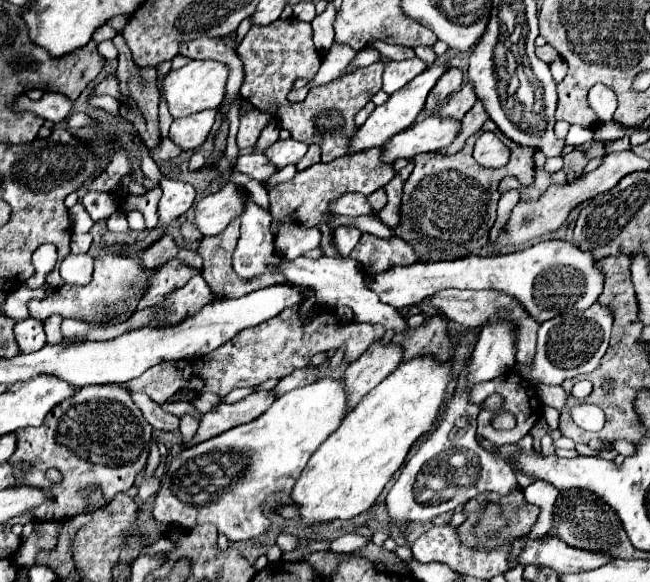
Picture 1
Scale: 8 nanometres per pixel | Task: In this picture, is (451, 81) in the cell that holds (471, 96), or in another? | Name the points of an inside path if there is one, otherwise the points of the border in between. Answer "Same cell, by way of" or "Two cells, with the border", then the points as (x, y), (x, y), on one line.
Two cells, with the border (436, 111), (438, 110), (438, 108), (440, 108), (440, 106), (442, 106), (442, 104), (445, 104), (451, 98), (451, 95), (454, 95), (461, 87)

